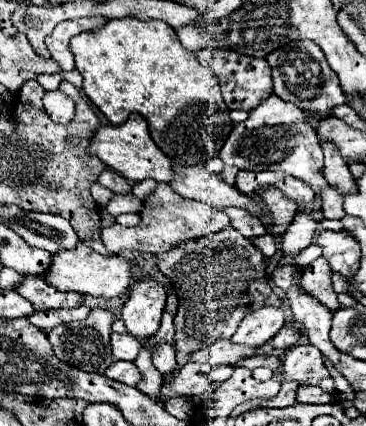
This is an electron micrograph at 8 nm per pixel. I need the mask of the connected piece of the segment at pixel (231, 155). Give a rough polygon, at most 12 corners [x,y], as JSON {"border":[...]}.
{"border":[[269,95],[233,127],[225,165],[289,173],[343,219],[323,151],[297,105]]}

